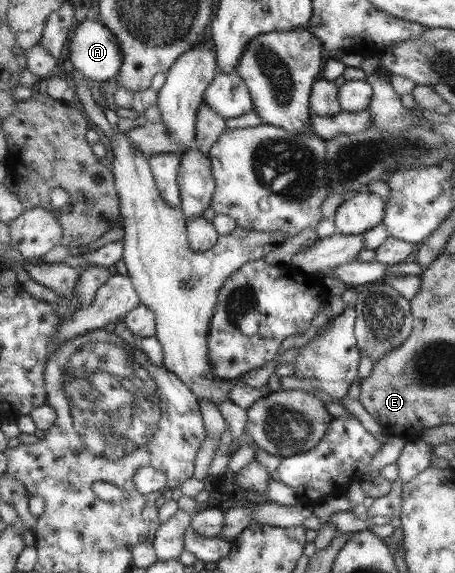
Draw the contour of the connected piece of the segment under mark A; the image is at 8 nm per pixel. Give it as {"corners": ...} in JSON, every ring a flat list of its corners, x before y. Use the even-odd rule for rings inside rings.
{"corners":[[83,19,76,25,76,29,72,33,71,42,69,43,70,60,73,67,86,79,94,82,108,83,114,81,121,72,124,61,124,53,122,53,119,39,113,34,113,30,109,28,100,19,90,20]]}

